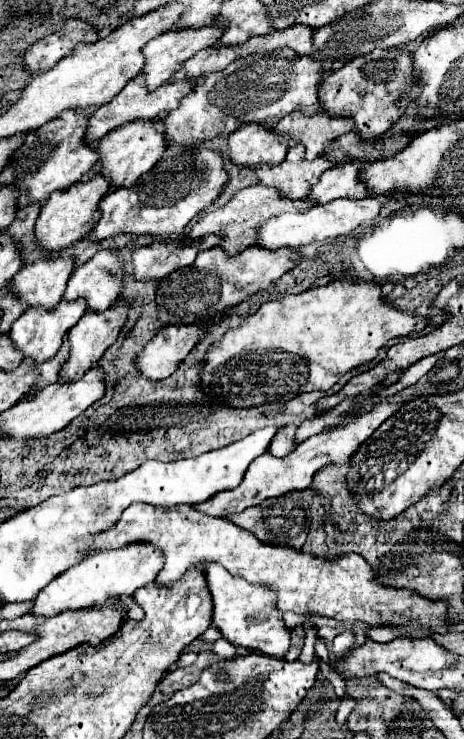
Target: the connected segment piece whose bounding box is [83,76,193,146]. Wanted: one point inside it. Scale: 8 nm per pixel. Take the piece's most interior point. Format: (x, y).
(133, 103)

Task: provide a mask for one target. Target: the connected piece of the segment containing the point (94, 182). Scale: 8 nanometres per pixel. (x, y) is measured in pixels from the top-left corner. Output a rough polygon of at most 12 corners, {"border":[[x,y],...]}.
{"border":[[105,178],[53,192],[35,244],[59,252],[97,224]]}

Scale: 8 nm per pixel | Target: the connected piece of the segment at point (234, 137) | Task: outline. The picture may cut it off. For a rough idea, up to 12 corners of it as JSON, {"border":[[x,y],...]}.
{"border":[[241,126],[229,136],[235,166],[277,166],[289,142]]}

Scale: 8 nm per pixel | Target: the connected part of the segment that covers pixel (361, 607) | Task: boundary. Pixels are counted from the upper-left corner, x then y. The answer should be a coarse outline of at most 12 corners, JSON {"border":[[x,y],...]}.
{"border":[[131,504],[89,550],[151,544],[157,586],[215,562],[279,612],[447,632],[445,602],[263,544],[193,506]]}

